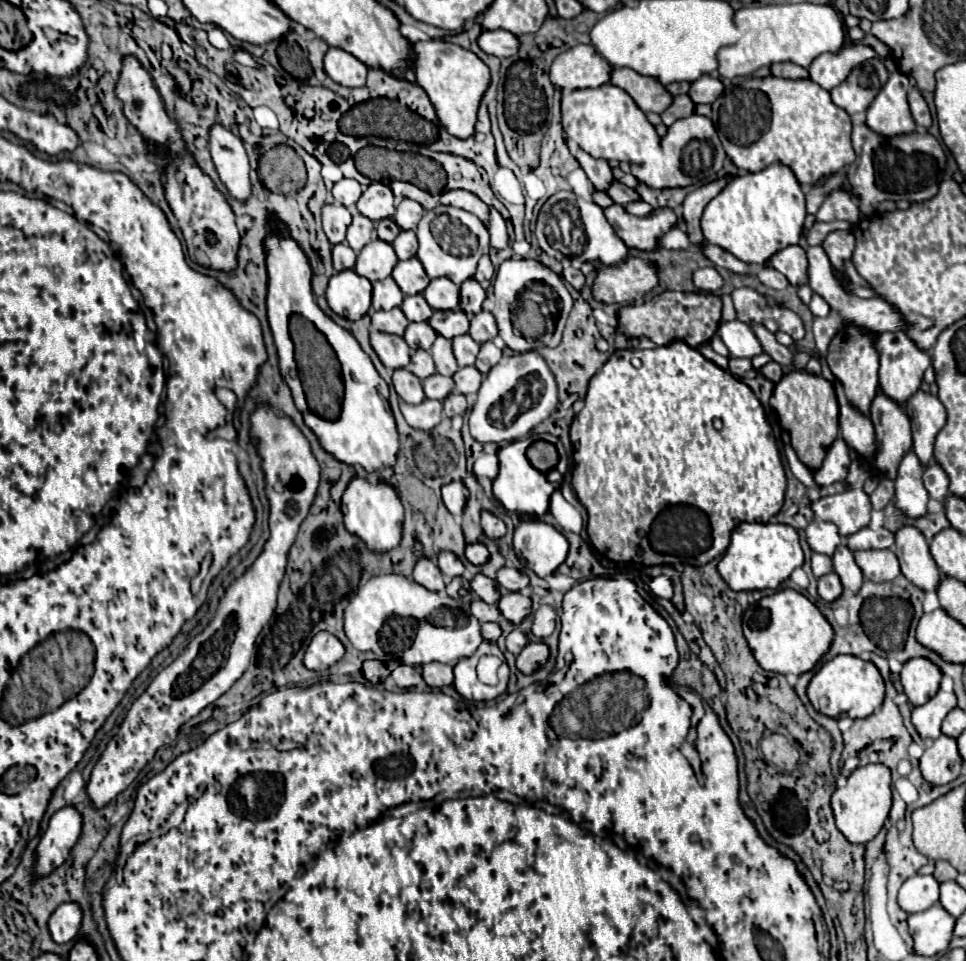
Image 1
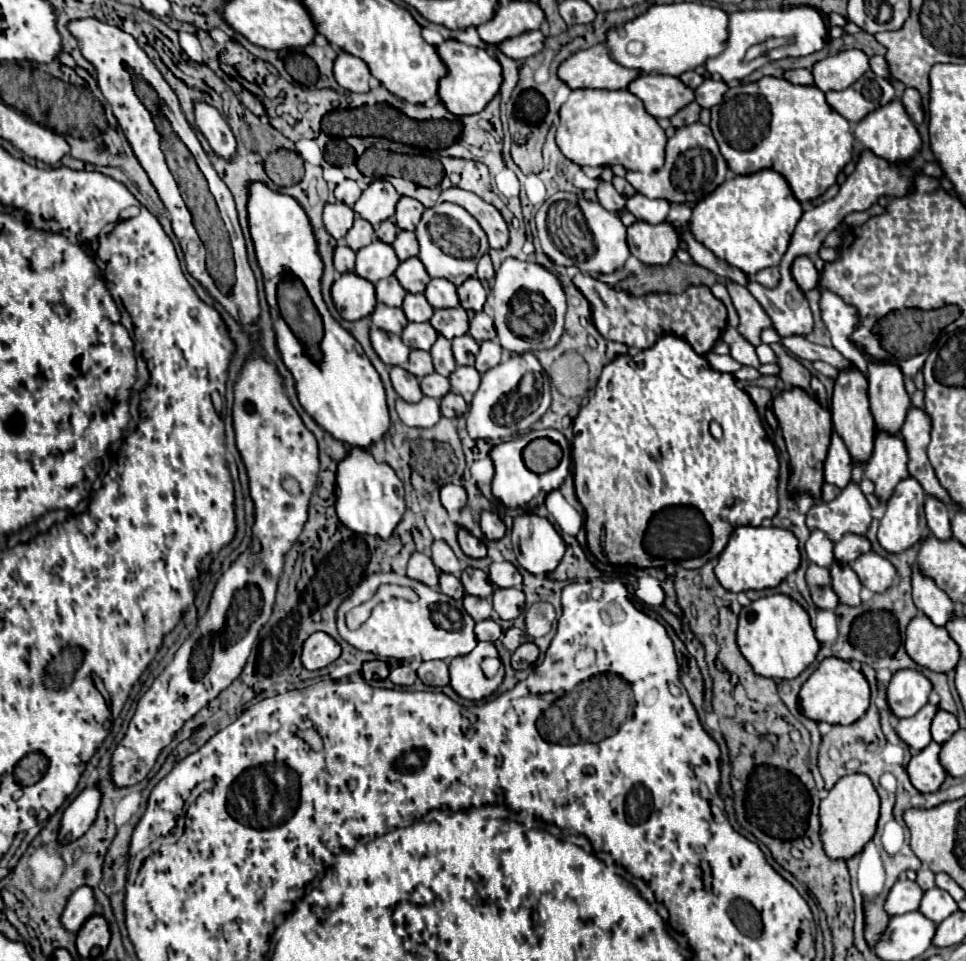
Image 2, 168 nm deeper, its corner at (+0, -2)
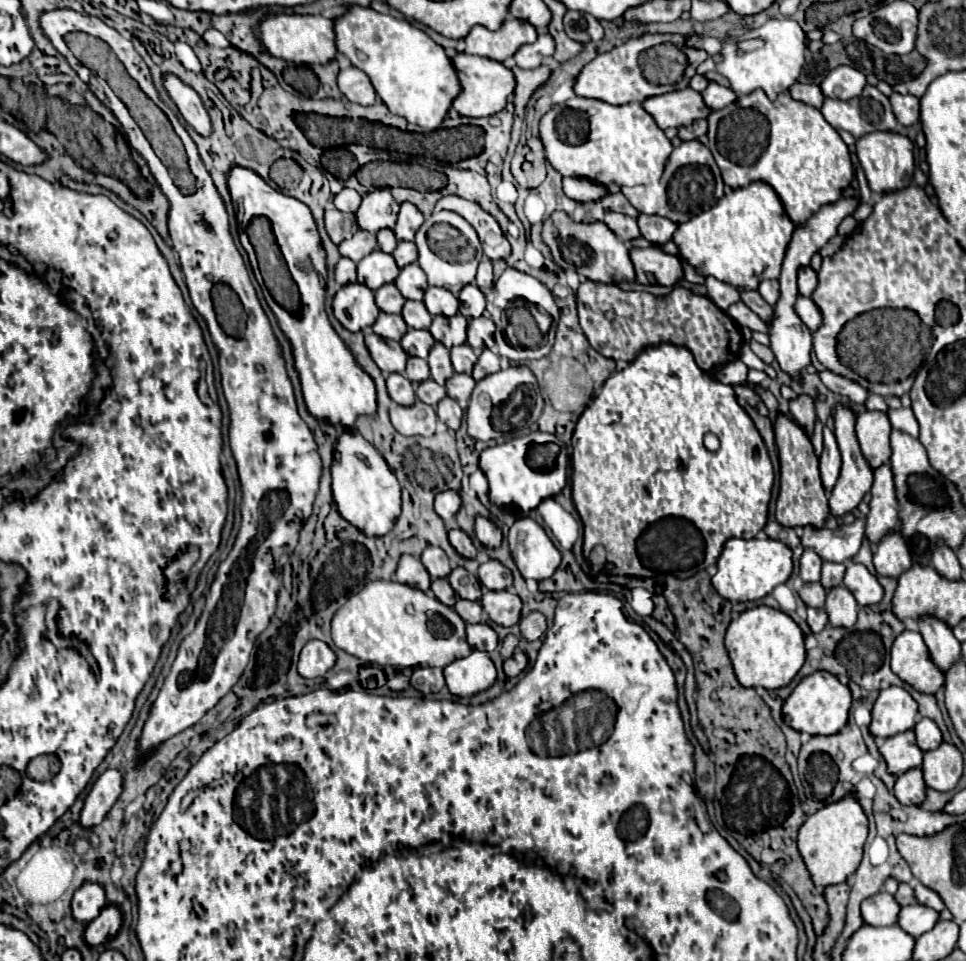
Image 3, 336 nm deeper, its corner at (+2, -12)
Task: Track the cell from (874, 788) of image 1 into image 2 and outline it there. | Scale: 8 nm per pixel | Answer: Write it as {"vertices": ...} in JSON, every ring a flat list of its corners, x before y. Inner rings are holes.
{"vertices":[[854,773,840,779,820,801,820,839,826,855,830,859,844,859,844,861,858,855,876,831,878,813,880,813,880,799,870,777]]}

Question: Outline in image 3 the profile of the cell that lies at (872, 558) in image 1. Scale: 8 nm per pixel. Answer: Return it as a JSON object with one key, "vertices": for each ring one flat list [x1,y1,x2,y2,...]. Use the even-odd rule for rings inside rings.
{"vertices":[[850,563,844,575,844,585,854,593,858,605,876,605,884,597,884,587,864,565]]}

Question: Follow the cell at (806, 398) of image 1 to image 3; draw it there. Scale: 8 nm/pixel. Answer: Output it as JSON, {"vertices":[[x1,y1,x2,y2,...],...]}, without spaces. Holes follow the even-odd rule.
{"vertices":[[778,413,774,423,776,445,780,453,780,495,776,501,776,519,780,525,786,527,804,527,804,525,824,525,830,509,828,497,822,489,820,471,818,471,818,457,814,453,814,445,804,431,790,415]]}

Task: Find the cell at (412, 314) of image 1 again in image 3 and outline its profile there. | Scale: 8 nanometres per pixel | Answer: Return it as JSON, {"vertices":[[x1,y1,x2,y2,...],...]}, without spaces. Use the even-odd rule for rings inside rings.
{"vertices":[[406,301,406,305,402,307,402,317,412,329,428,329,432,321,432,315,426,311,422,301]]}

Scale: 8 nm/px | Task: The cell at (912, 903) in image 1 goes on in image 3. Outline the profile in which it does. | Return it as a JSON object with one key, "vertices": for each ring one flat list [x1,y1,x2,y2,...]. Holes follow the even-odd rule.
{"vertices":[[882,891,874,897,868,897,862,903,862,919,866,925,882,927,882,925,894,925,898,923,900,903,894,899,894,895]]}

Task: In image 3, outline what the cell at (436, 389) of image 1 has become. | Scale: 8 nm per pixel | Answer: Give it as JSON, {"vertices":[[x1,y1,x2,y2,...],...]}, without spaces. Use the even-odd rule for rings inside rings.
{"vertices":[[426,379,426,381,422,381,422,385,416,385,416,397,426,405,436,407,438,401,446,397,446,389,442,385,438,385,434,379]]}

